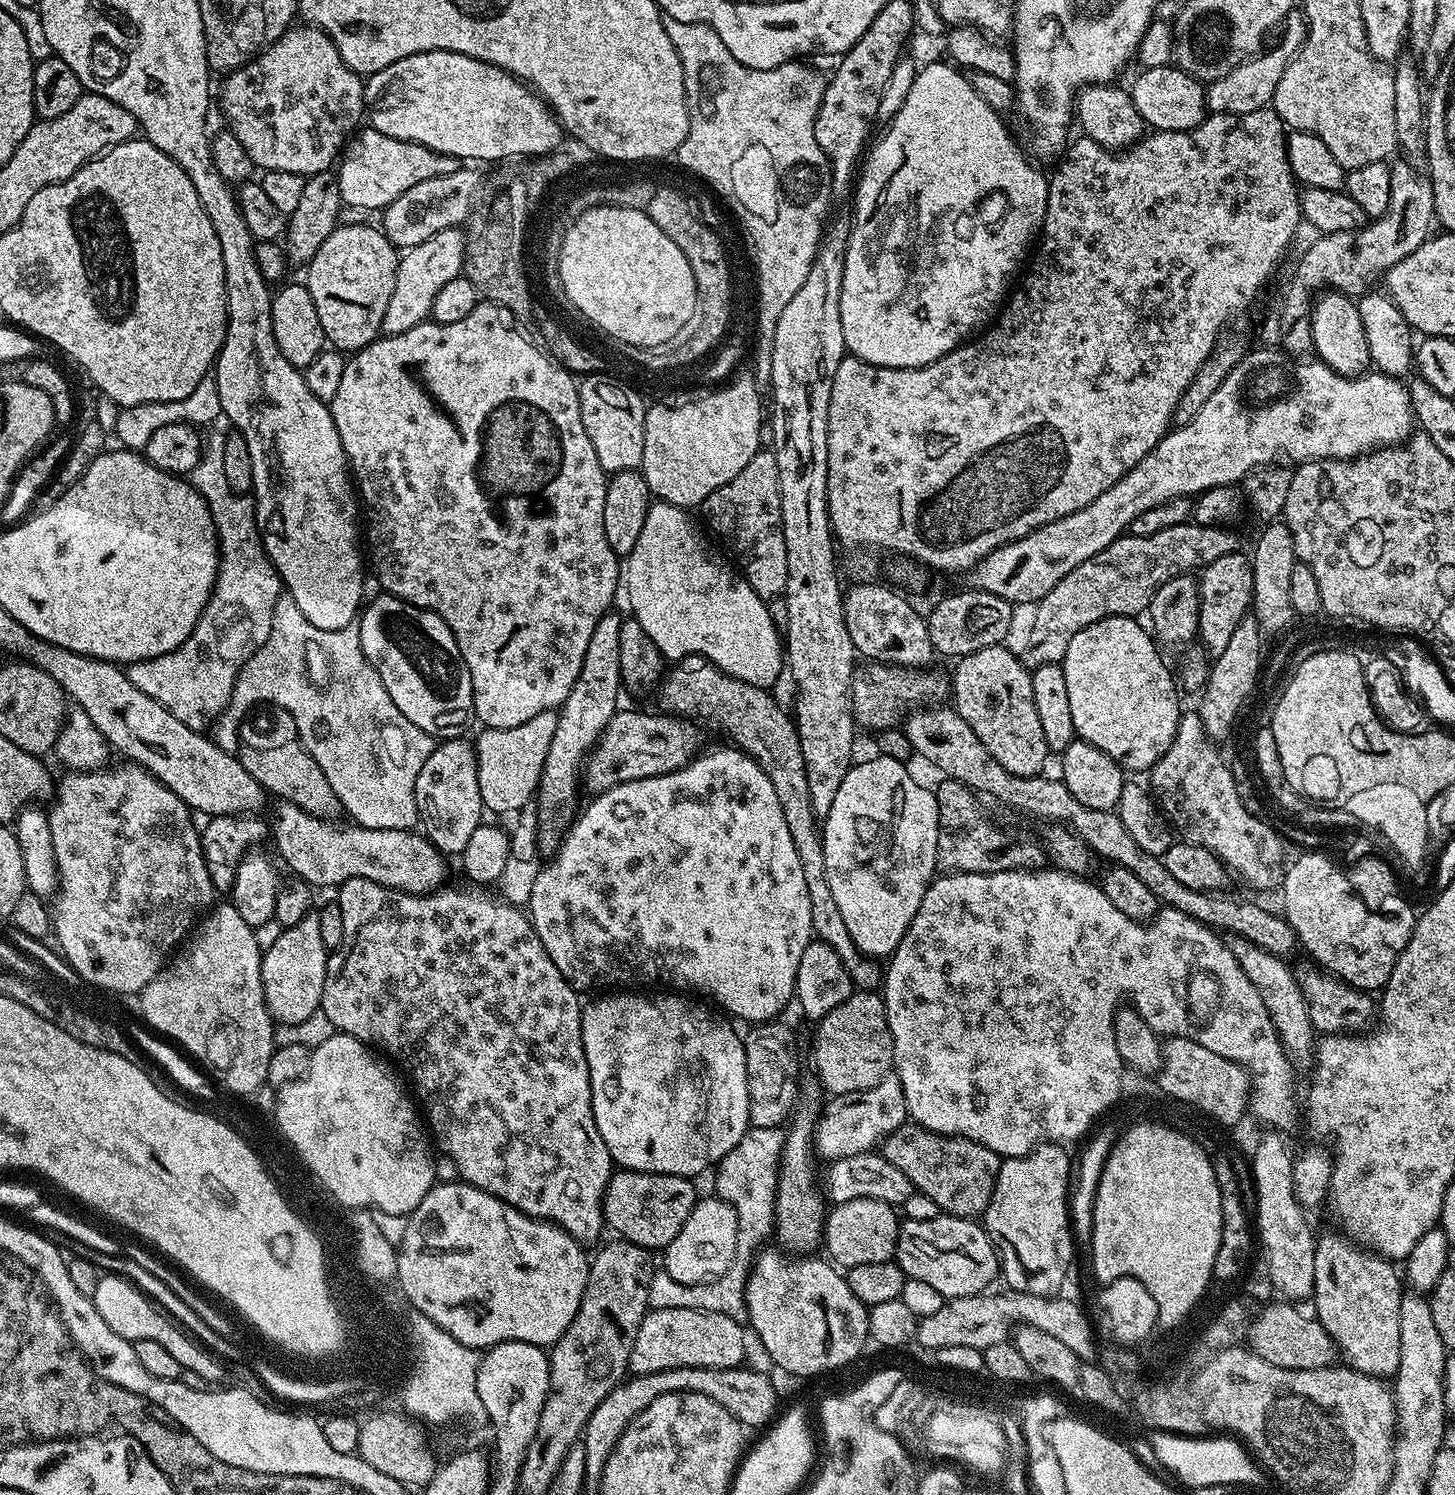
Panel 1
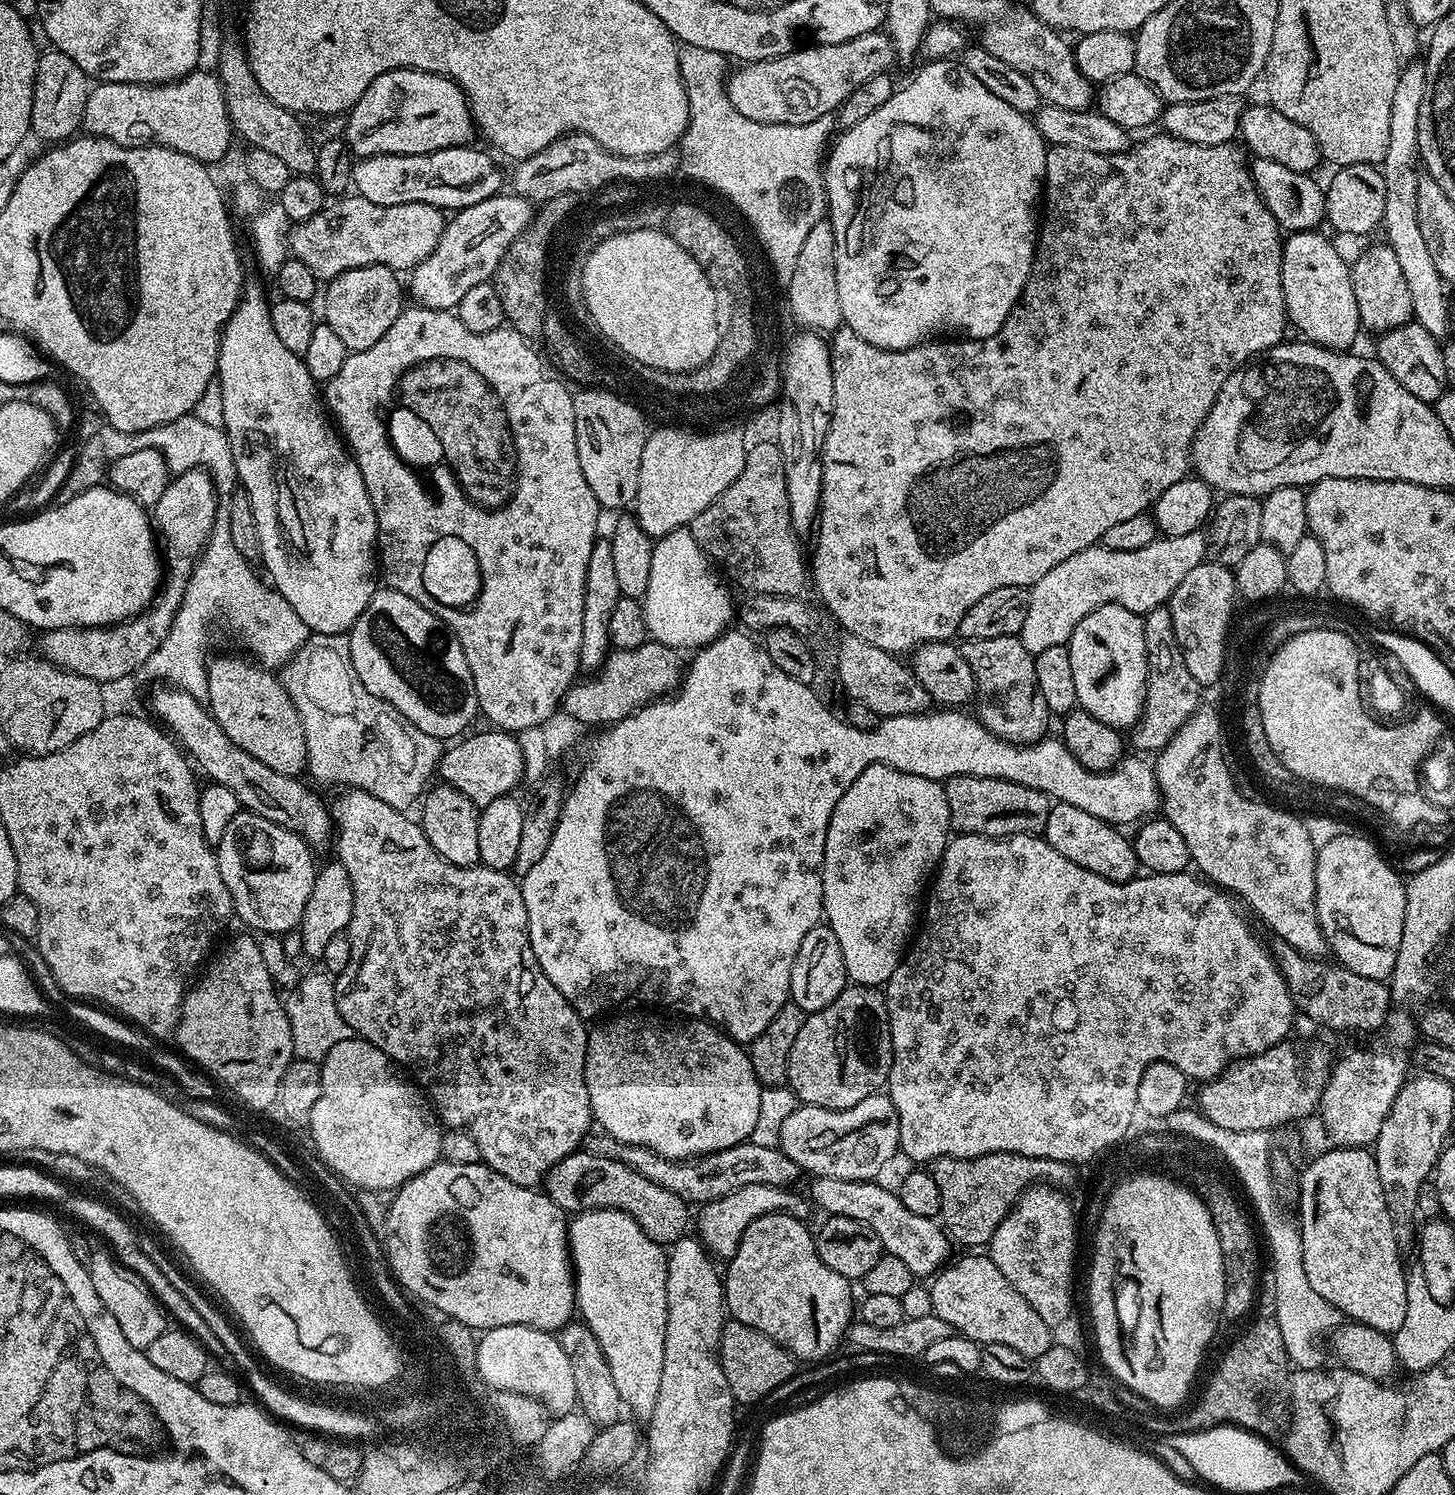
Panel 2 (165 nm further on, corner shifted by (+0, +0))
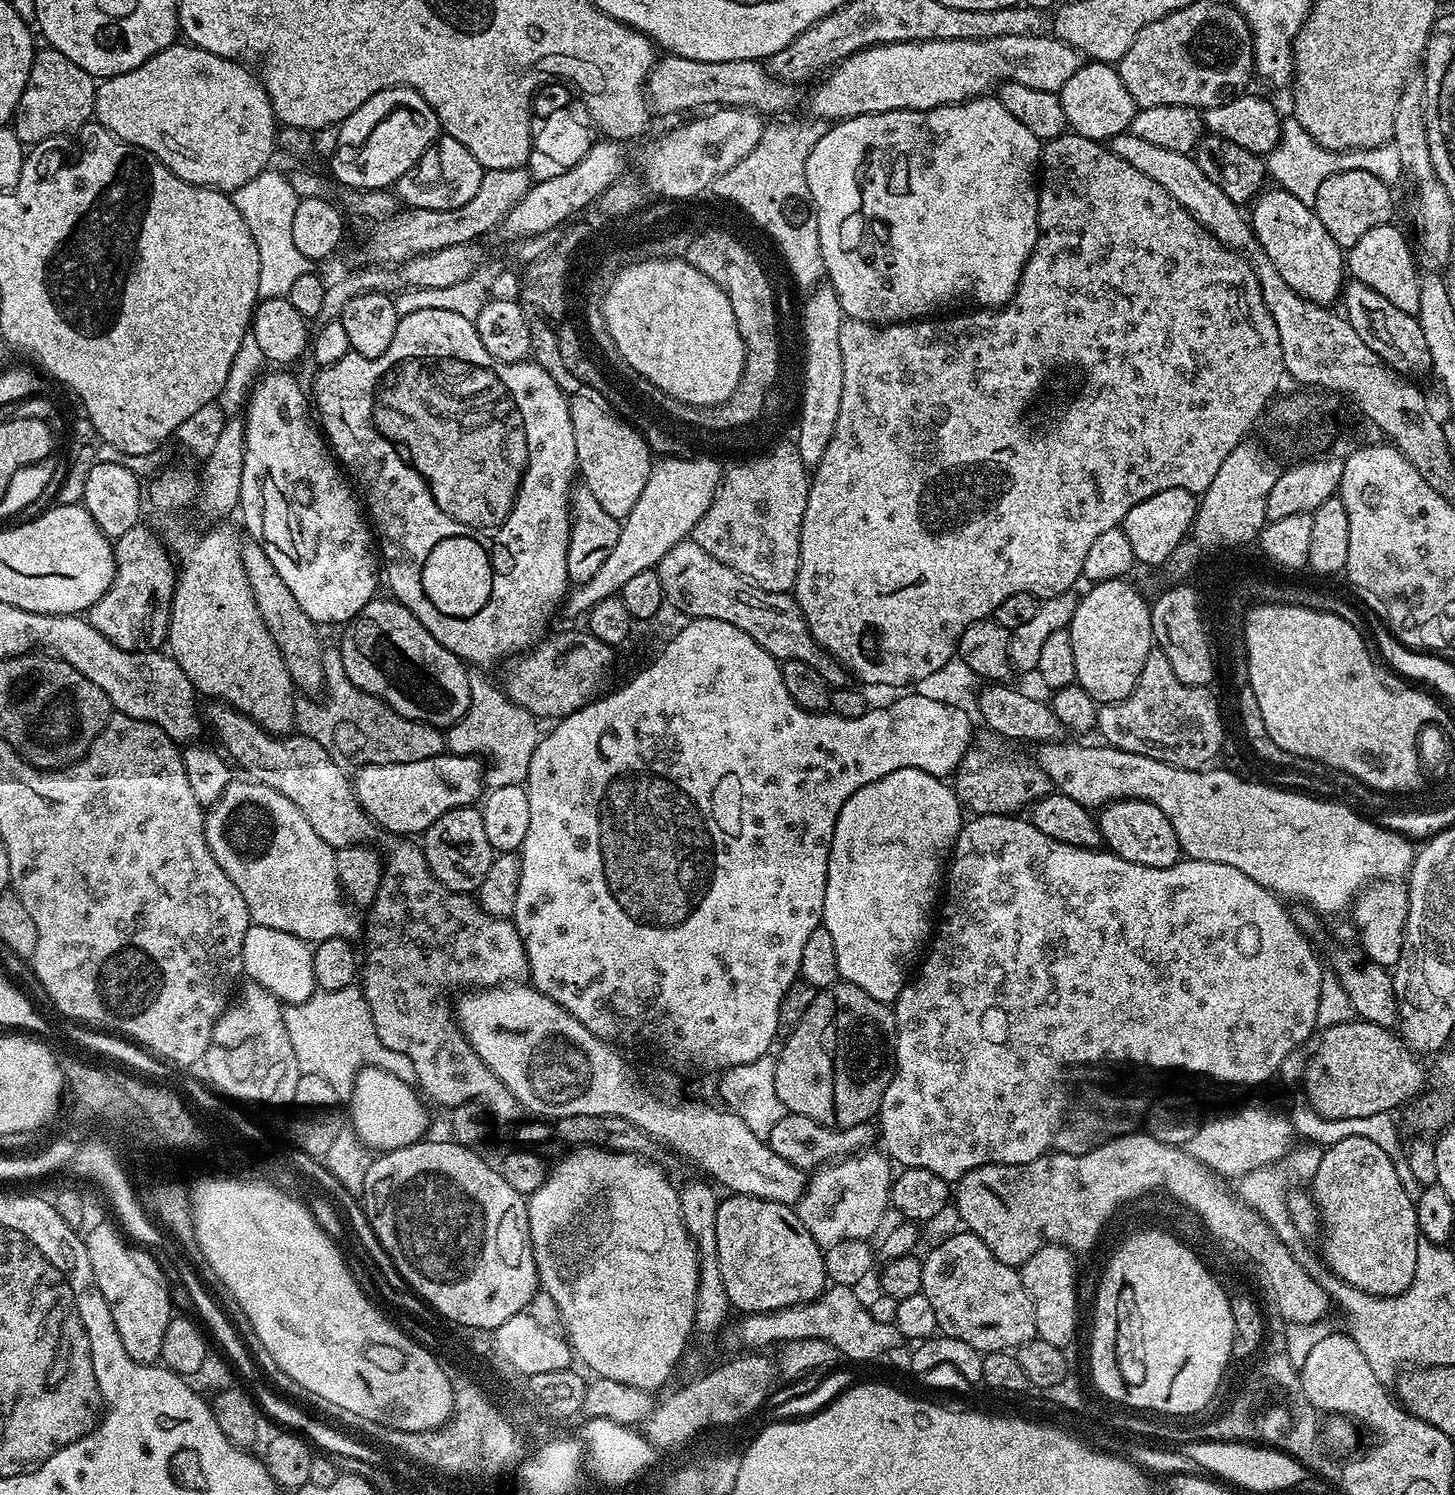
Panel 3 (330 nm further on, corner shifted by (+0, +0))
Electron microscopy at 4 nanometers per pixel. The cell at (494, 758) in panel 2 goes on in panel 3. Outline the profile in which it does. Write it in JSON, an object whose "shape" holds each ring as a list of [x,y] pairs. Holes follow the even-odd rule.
{"shape":[[[441,754],[418,762],[365,764],[357,772],[360,773],[354,776],[354,787],[362,810],[366,810],[377,829],[385,828],[392,832],[388,834],[400,838],[419,837],[442,814],[475,805],[486,788],[486,768],[478,756]]]}

